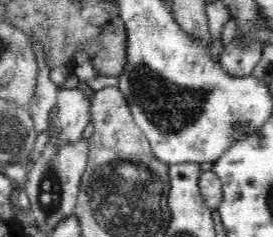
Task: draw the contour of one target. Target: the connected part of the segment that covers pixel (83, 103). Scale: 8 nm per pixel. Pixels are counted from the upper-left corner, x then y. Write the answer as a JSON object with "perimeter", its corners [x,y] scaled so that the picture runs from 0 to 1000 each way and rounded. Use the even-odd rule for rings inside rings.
{"perimeter":[[[209,371],[205,422],[212,460],[205,536],[216,557],[209,608],[245,616],[304,591],[304,553],[333,511],[333,489],[326,494],[333,435],[311,397],[286,371],[227,392]]]}

